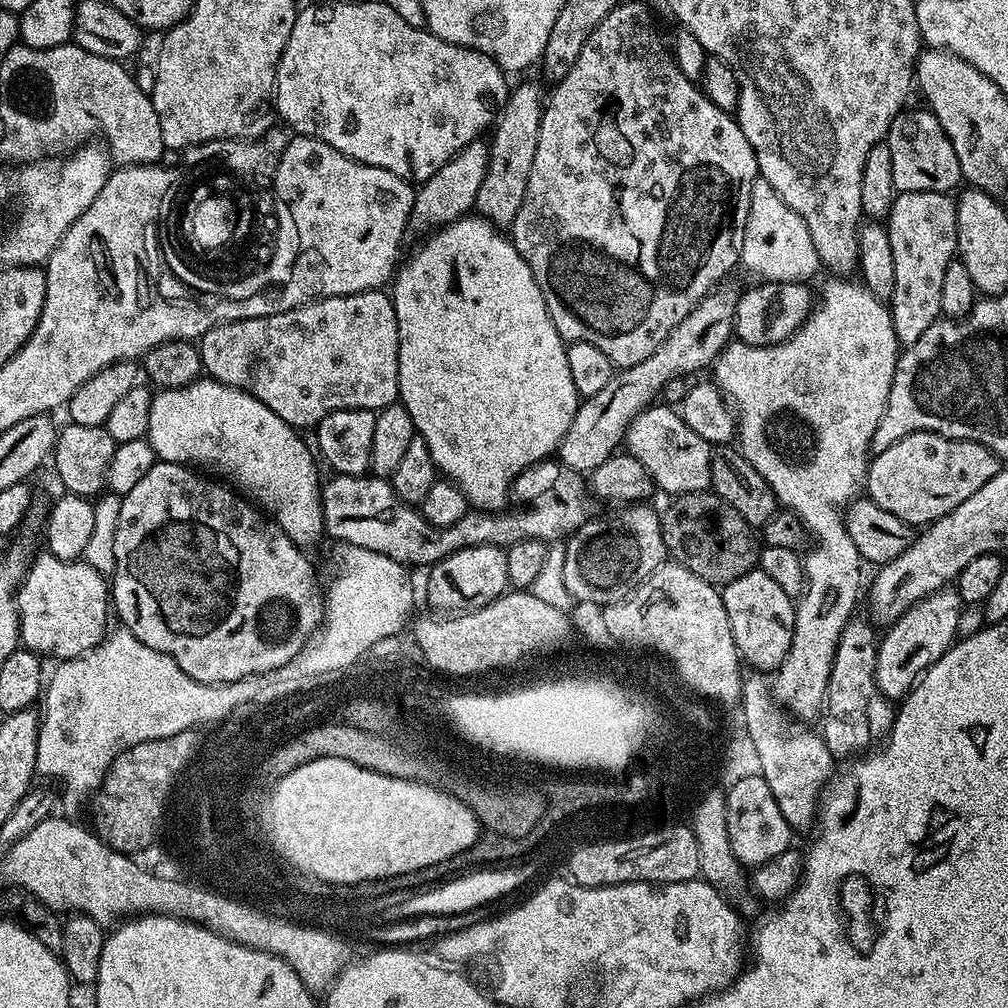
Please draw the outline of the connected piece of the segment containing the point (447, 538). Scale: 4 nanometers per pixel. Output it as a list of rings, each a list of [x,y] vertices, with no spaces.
[[[569,468],[561,470],[554,486],[551,486],[546,494],[534,498],[530,506],[516,506],[513,512],[508,512],[509,510],[470,510],[462,518],[458,518],[458,522],[454,522],[454,526],[449,528],[439,528],[430,522],[426,522],[426,518],[420,513],[419,507],[407,504],[405,500],[400,500],[387,479],[375,474],[365,474],[363,476],[341,476],[336,474],[331,478],[333,480],[329,484],[327,481],[323,485],[320,498],[324,507],[325,533],[329,537],[332,535],[333,541],[362,546],[366,550],[377,552],[386,558],[394,558],[394,562],[405,566],[417,564],[418,567],[427,569],[458,550],[466,550],[483,544],[498,546],[507,550],[512,544],[522,540],[560,542],[571,536],[572,533],[577,532],[586,519],[586,513],[584,513],[586,480],[581,473]]]

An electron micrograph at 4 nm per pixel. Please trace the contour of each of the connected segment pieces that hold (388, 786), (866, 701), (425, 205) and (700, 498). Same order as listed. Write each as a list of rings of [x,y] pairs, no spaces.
[[[322,757],[316,764],[302,766],[300,772],[292,773],[288,780],[278,782],[276,787],[276,797],[270,798],[268,803],[268,829],[274,830],[274,839],[277,846],[282,846],[286,854],[299,856],[303,859],[307,868],[312,868],[321,877],[327,879],[361,880],[365,876],[380,876],[385,879],[392,875],[402,875],[410,871],[420,871],[426,867],[437,867],[442,865],[443,860],[452,860],[459,852],[464,852],[468,847],[477,843],[482,829],[476,815],[472,813],[466,805],[452,797],[448,792],[442,792],[430,785],[424,785],[419,780],[399,780],[390,778],[386,774],[371,772],[370,769],[362,766],[354,766],[354,762],[346,762],[340,757]]]
[[[853,618],[848,621],[840,635],[834,654],[834,666],[830,670],[822,713],[822,735],[830,754],[835,758],[852,758],[879,745],[892,729],[893,701],[884,697],[876,685],[878,636],[877,633],[872,633],[873,625],[867,619],[864,620]]]
[[[483,139],[470,142],[461,152],[452,155],[446,166],[430,174],[430,178],[416,188],[416,201],[410,217],[411,231],[431,233],[445,224],[469,215],[475,209],[478,190],[488,169],[488,150],[489,145]]]
[[[707,490],[677,495],[671,502],[673,503],[661,515],[661,528],[663,530],[665,551],[675,563],[686,566],[691,573],[698,575],[708,584],[717,586],[729,584],[734,578],[740,578],[742,574],[751,572],[757,567],[760,546],[755,531],[734,510],[727,499]]]

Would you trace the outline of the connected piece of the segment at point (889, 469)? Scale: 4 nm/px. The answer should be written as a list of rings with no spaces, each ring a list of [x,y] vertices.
[[[915,432],[871,457],[866,496],[904,523],[927,526],[950,514],[954,506],[962,506],[970,494],[978,494],[1001,467],[1002,461],[978,442],[951,440],[936,432]]]

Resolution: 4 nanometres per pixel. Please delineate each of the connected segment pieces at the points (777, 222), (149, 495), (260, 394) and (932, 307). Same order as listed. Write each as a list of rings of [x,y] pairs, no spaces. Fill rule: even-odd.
[[[757,175],[756,181],[750,186],[750,210],[746,218],[744,227],[744,237],[742,238],[742,250],[740,251],[739,267],[745,268],[748,272],[760,276],[761,281],[773,284],[798,284],[811,281],[811,276],[816,271],[821,271],[822,265],[818,258],[818,250],[814,250],[814,238],[810,238],[810,230],[806,222],[797,214],[793,208],[786,206],[786,202],[766,182],[766,178]]]
[[[157,462],[150,470],[146,470],[146,475],[141,478],[135,484],[134,490],[130,490],[119,501],[120,509],[116,512],[116,533],[112,536],[112,556],[116,559],[116,573],[110,576],[110,604],[116,612],[120,615],[119,623],[128,631],[133,632],[136,637],[141,640],[146,646],[150,646],[154,650],[158,650],[162,654],[166,654],[170,658],[174,658],[174,662],[179,668],[186,674],[190,674],[190,678],[194,678],[198,682],[203,684],[229,684],[235,680],[247,680],[249,678],[259,677],[259,672],[270,672],[274,668],[280,667],[282,664],[288,663],[288,665],[295,661],[296,655],[303,650],[304,645],[308,643],[308,640],[317,628],[320,627],[322,621],[324,621],[324,602],[326,599],[325,593],[322,591],[322,584],[316,581],[316,572],[312,569],[312,564],[307,560],[305,549],[297,546],[297,544],[289,538],[276,524],[273,522],[259,507],[253,506],[243,495],[237,494],[231,487],[225,486],[223,483],[217,482],[215,479],[203,480],[199,476],[199,471],[193,470],[191,467],[183,464],[166,464],[163,462]]]
[[[384,290],[359,292],[349,296],[331,296],[325,300],[314,300],[311,304],[304,304],[300,308],[286,310],[282,314],[274,314],[273,316],[259,316],[249,320],[232,318],[227,322],[217,322],[205,336],[200,337],[198,347],[203,371],[211,379],[222,382],[226,386],[240,388],[243,392],[249,392],[251,396],[261,400],[270,410],[274,410],[274,414],[278,414],[278,418],[282,418],[291,428],[297,430],[315,429],[320,420],[326,418],[326,414],[330,414],[334,410],[361,408],[376,412],[397,403],[400,395],[400,387],[398,386],[398,318],[394,314],[391,295]]]
[[[901,192],[892,203],[886,217],[886,227],[890,238],[890,250],[894,258],[894,290],[890,301],[890,311],[894,322],[894,334],[901,345],[918,342],[922,334],[935,320],[941,319],[942,280],[946,270],[954,263],[956,246],[956,201],[947,192]]]

